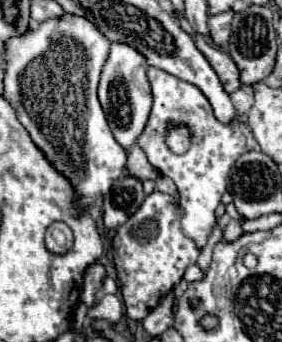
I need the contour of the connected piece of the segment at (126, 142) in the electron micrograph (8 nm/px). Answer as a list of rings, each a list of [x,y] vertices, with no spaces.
[[[114,42],[110,46],[110,56],[102,68],[98,98],[106,112],[106,118],[116,142],[122,148],[130,148],[142,134],[152,108],[152,92],[146,78],[146,58],[138,54],[138,50],[130,48],[128,44]]]

